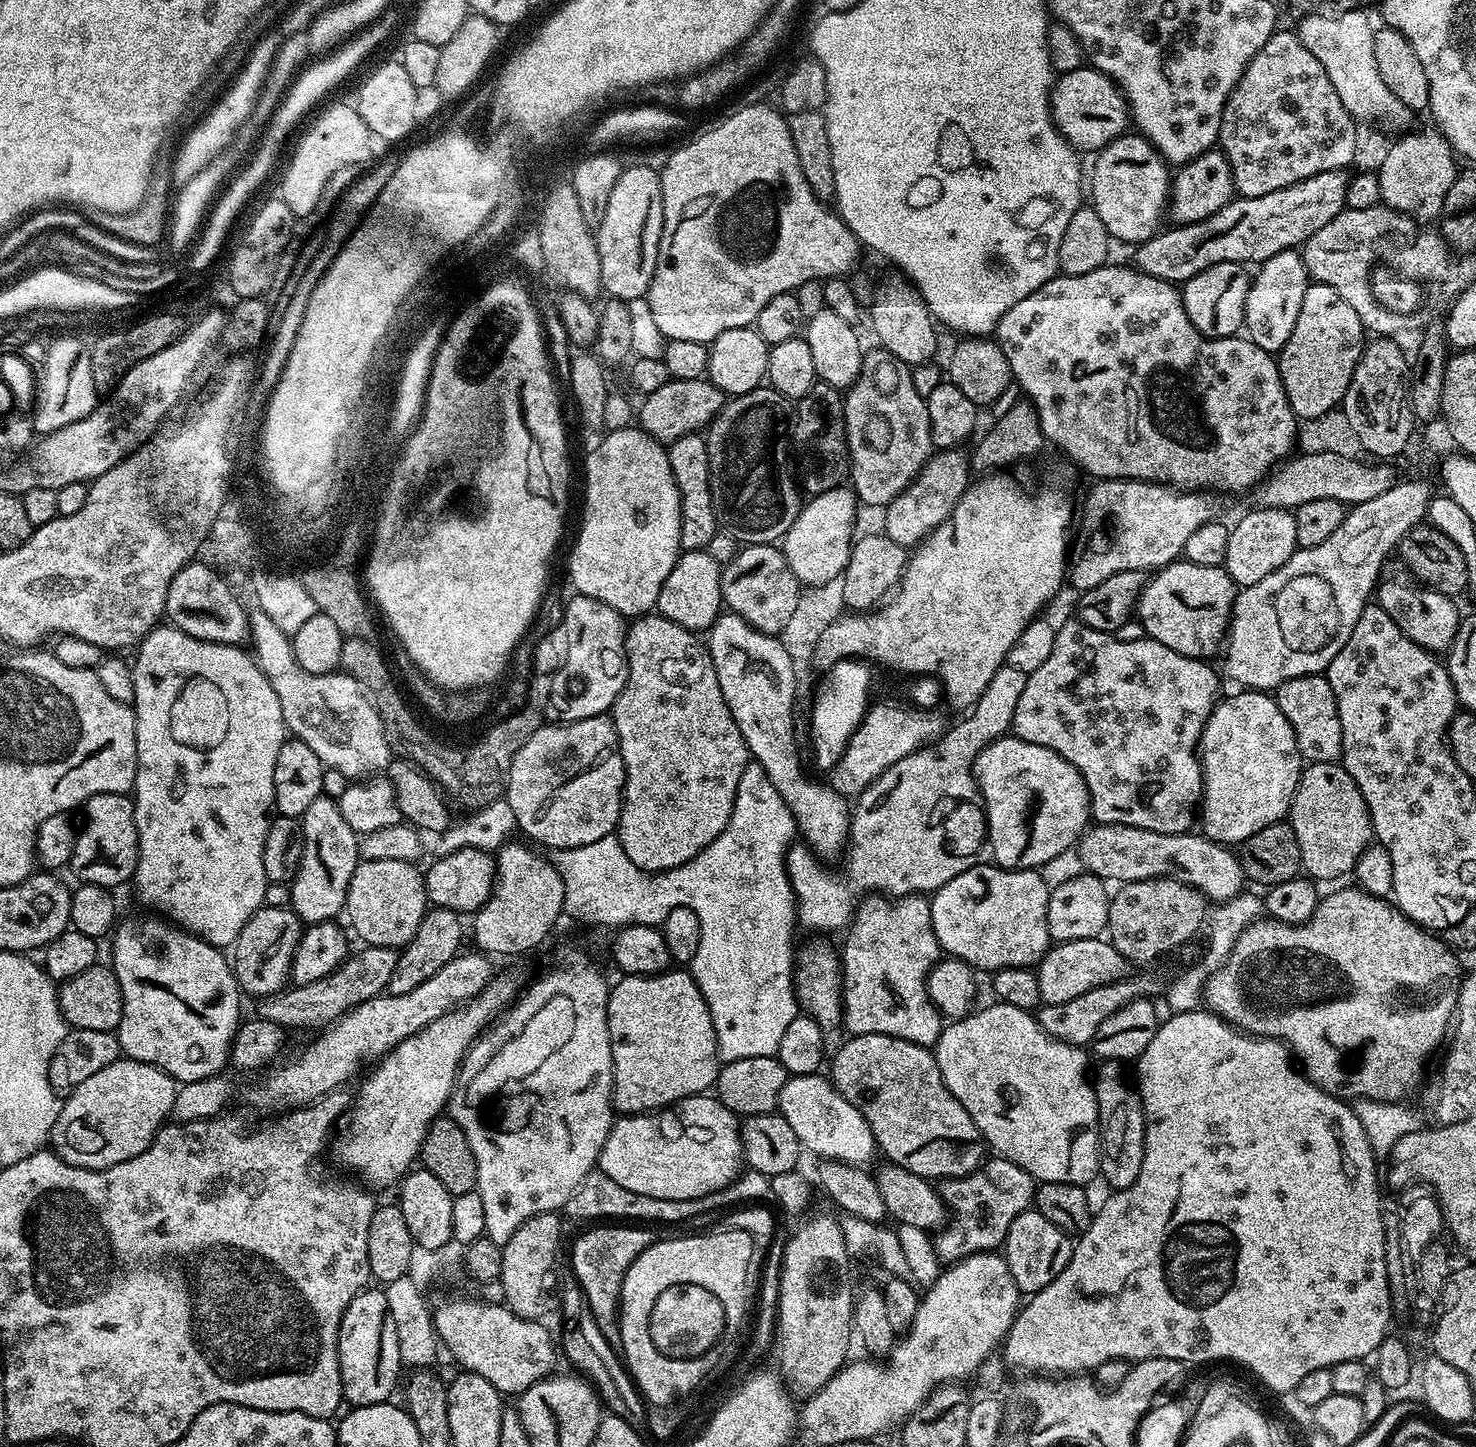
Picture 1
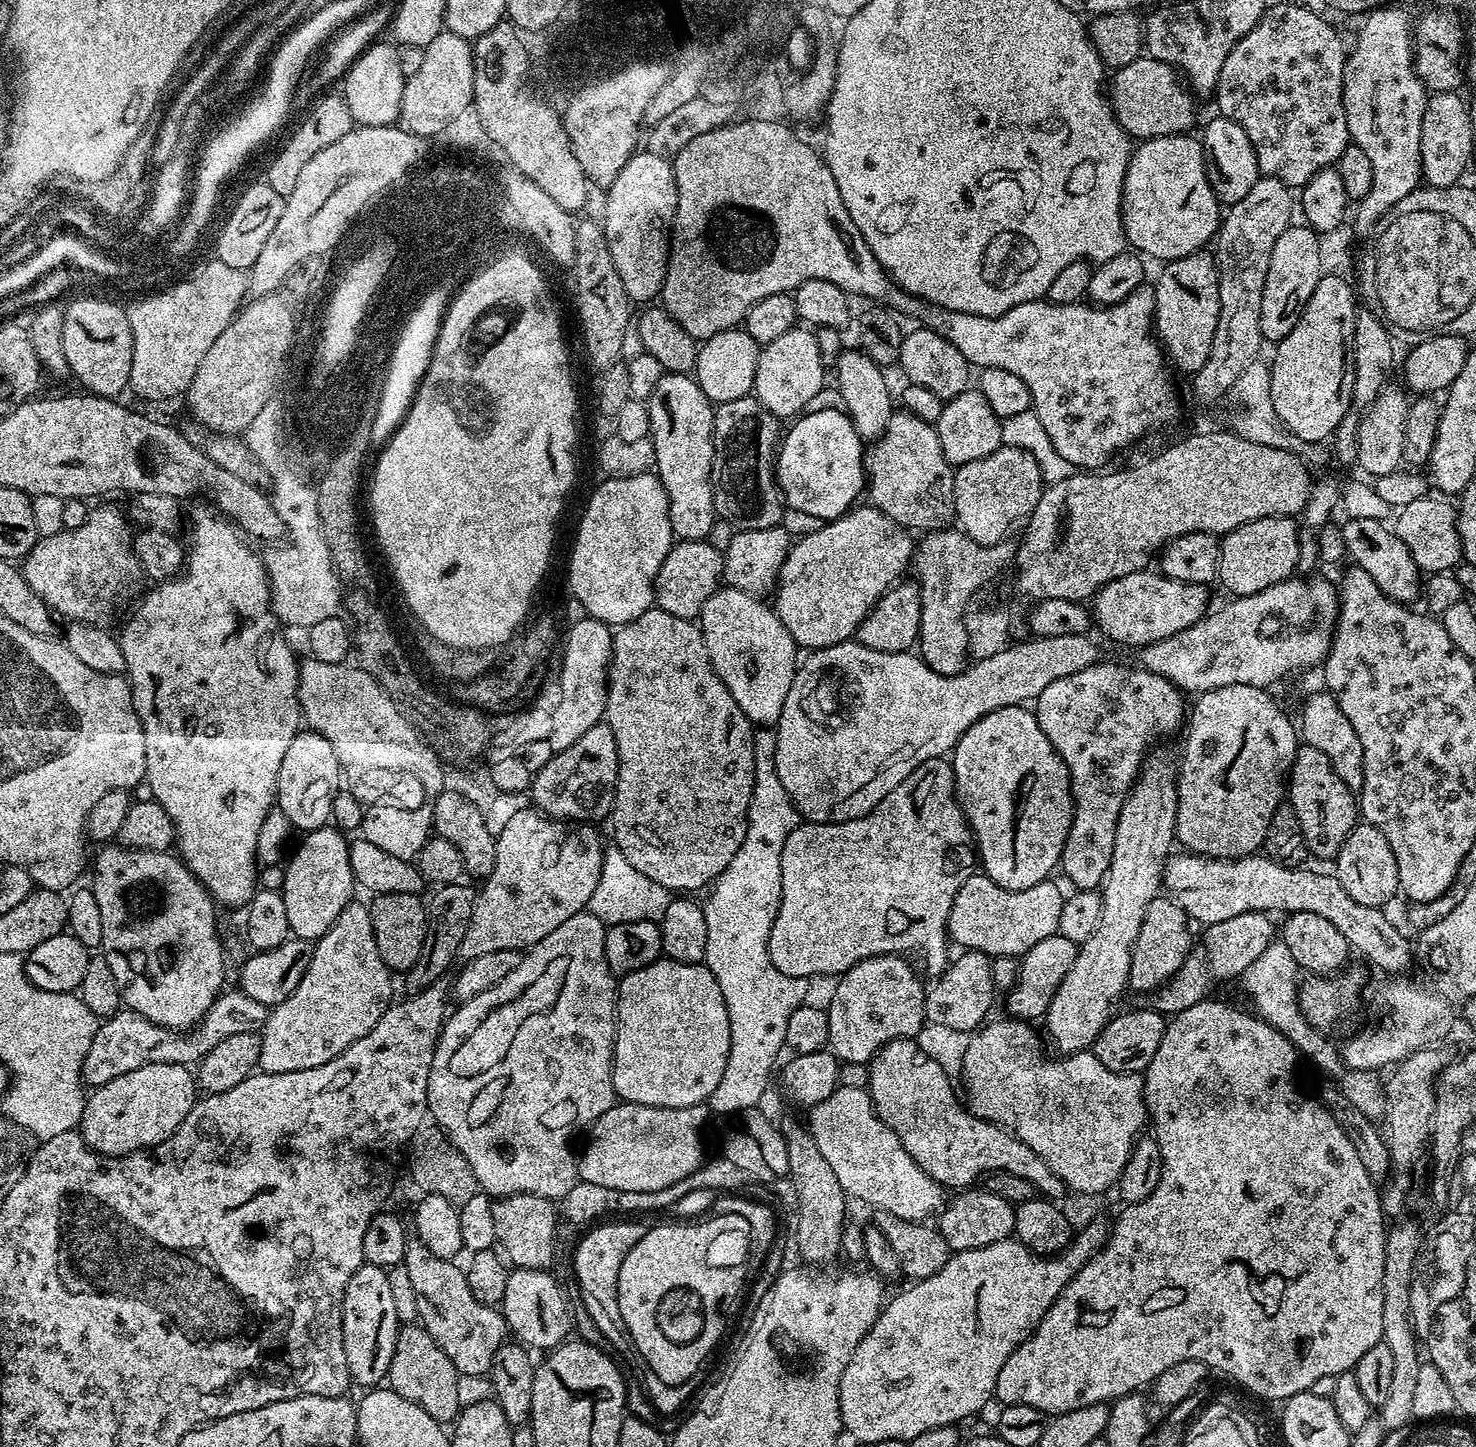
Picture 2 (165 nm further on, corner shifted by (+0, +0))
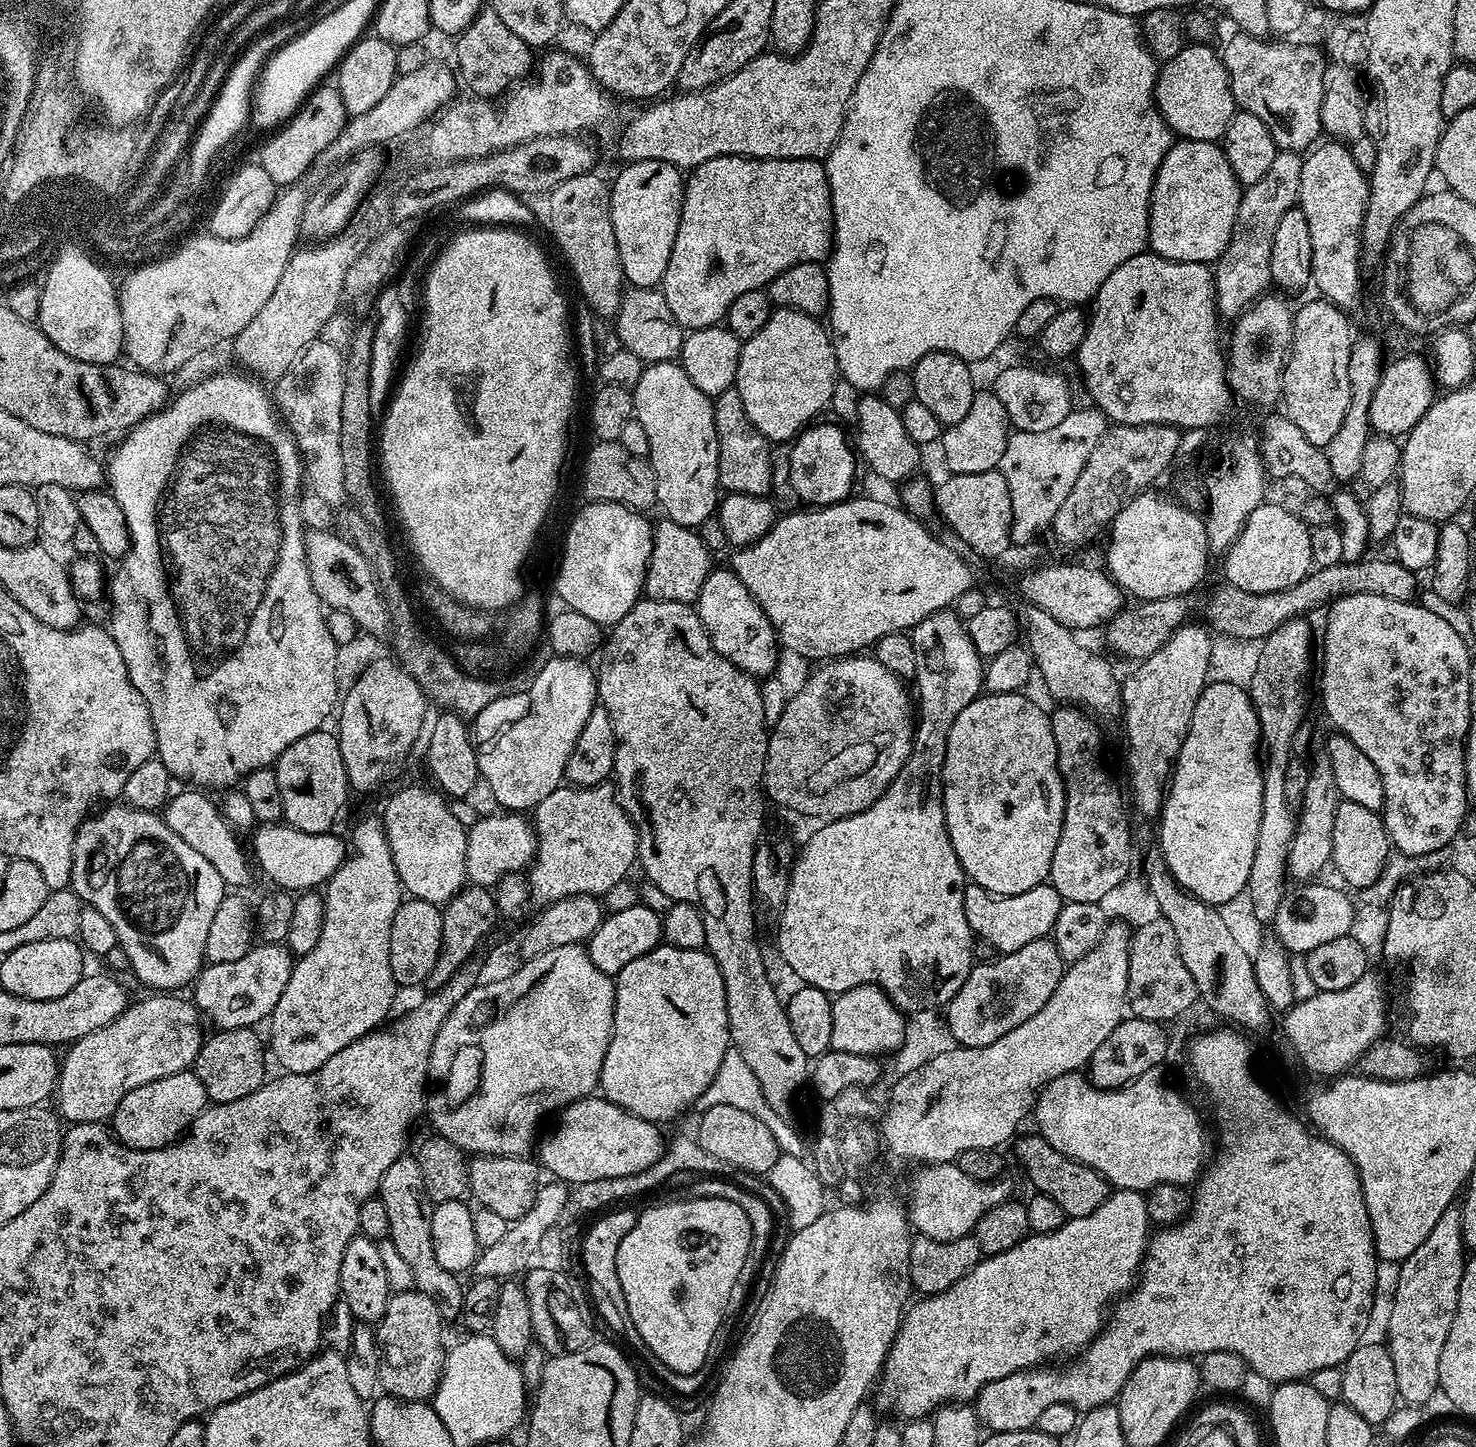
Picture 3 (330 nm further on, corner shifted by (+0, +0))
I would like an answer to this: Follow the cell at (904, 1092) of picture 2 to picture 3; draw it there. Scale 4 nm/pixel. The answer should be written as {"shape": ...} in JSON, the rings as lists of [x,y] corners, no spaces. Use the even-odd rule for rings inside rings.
{"shape":[[[1039,1134],[1031,1135],[1021,1135],[1015,1144],[1017,1143],[1016,1154],[1021,1160],[1020,1164],[1024,1167],[1029,1182],[1036,1187],[1035,1191],[1041,1196],[1054,1198],[1054,1202],[1062,1206],[1065,1217],[1094,1214],[1094,1210],[1098,1210],[1098,1206],[1106,1202],[1110,1191],[1108,1180],[1102,1178],[1098,1170],[1074,1158],[1066,1158],[1066,1154],[1058,1154],[1058,1150],[1054,1150],[1054,1146],[1050,1146],[1050,1142],[1046,1142]]]}

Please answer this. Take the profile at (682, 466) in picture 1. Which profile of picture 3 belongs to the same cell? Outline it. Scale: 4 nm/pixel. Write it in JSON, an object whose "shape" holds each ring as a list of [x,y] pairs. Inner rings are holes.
{"shape":[[[663,360],[657,364],[649,363],[644,369],[642,378],[638,378],[636,387],[631,389],[632,394],[632,411],[634,419],[642,422],[642,427],[646,429],[646,434],[650,438],[650,450],[647,459],[650,461],[654,478],[657,480],[656,504],[658,508],[664,511],[663,515],[669,520],[678,522],[687,528],[699,529],[700,524],[706,522],[714,516],[718,508],[718,489],[720,488],[720,479],[718,478],[718,438],[716,437],[716,427],[714,426],[714,410],[712,409],[713,397],[706,395],[702,390],[698,390],[698,386],[694,386],[694,382],[690,382],[690,374],[686,374],[686,370],[678,362]]]}

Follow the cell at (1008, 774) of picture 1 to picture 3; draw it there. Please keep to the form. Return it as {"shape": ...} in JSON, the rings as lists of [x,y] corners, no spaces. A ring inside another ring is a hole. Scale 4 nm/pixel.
{"shape":[[[989,692],[976,697],[966,710],[954,718],[950,726],[950,734],[946,738],[946,762],[944,763],[944,817],[946,830],[950,834],[950,842],[954,846],[954,854],[958,854],[958,862],[962,866],[965,877],[971,883],[982,886],[987,892],[1009,896],[1022,894],[1026,890],[1034,890],[1034,886],[1045,883],[1050,874],[1050,862],[1054,862],[1054,846],[1058,846],[1058,838],[1062,834],[1064,821],[1064,779],[1060,777],[1058,766],[1058,750],[1054,742],[1051,715],[1043,712],[1030,697],[1019,692]]]}

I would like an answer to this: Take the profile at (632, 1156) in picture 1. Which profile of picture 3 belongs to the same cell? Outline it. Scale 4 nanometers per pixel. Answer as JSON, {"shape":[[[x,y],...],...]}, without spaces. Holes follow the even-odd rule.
{"shape":[[[600,1094],[575,1100],[559,1113],[558,1119],[560,1125],[541,1146],[538,1160],[545,1173],[553,1172],[557,1181],[568,1186],[638,1174],[658,1162],[666,1147],[666,1136],[657,1125],[630,1114]]]}

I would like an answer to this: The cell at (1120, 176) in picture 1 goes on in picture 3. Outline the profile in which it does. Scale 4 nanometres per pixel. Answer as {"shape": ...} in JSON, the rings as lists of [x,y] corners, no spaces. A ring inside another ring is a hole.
{"shape":[[[1177,139],[1158,166],[1152,187],[1152,201],[1148,207],[1148,248],[1162,258],[1174,262],[1198,262],[1211,265],[1220,259],[1232,237],[1242,185],[1237,180],[1223,147],[1211,140]]]}

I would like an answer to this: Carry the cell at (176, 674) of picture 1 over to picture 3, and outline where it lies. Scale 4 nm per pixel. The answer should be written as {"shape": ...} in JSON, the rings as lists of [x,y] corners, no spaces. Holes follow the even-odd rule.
{"shape":[[[239,370],[240,372],[216,372],[213,376],[208,376],[205,380],[200,380],[197,384],[189,386],[185,392],[180,392],[171,397],[168,403],[155,412],[153,416],[147,416],[142,422],[138,422],[134,427],[123,433],[120,445],[112,452],[112,457],[106,460],[106,484],[110,489],[113,498],[118,502],[118,506],[122,506],[122,514],[126,518],[126,526],[128,527],[128,553],[125,554],[123,560],[119,561],[116,572],[116,577],[111,577],[110,580],[110,596],[112,592],[112,624],[110,623],[110,631],[114,642],[118,642],[118,650],[122,650],[122,662],[126,662],[126,670],[130,674],[130,682],[134,682],[134,690],[138,690],[138,694],[142,694],[142,698],[148,703],[150,710],[150,718],[154,722],[154,734],[156,735],[156,751],[155,755],[164,763],[166,770],[177,781],[189,780],[189,785],[199,786],[204,790],[213,790],[212,788],[228,788],[231,784],[239,785],[244,777],[249,776],[254,770],[259,768],[267,768],[275,765],[276,759],[286,750],[286,746],[290,746],[294,742],[298,742],[298,738],[302,738],[311,732],[319,732],[325,727],[324,719],[328,715],[333,715],[334,709],[338,704],[337,676],[335,664],[337,660],[337,647],[334,638],[330,638],[330,630],[328,629],[328,618],[325,609],[322,607],[318,594],[312,585],[310,578],[310,570],[308,569],[308,559],[305,556],[304,541],[298,538],[296,540],[296,526],[298,527],[298,493],[300,488],[301,478],[305,475],[305,465],[302,463],[302,453],[299,447],[292,448],[292,436],[286,429],[280,428],[280,424],[276,421],[277,409],[274,407],[273,397],[270,395],[269,389],[257,377],[249,374],[247,371]]]}

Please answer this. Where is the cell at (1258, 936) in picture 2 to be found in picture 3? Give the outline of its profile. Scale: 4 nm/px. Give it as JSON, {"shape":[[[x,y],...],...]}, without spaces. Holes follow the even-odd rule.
{"shape":[[[1308,882],[1297,892],[1289,891],[1284,899],[1280,901],[1276,917],[1271,922],[1271,931],[1274,930],[1274,939],[1278,941],[1289,954],[1307,954],[1315,950],[1317,946],[1323,946],[1326,942],[1334,942],[1334,938],[1342,938],[1353,931],[1352,923],[1356,920],[1356,908],[1352,900],[1347,896],[1349,893],[1343,887],[1335,888],[1332,884],[1316,884],[1320,882]]]}

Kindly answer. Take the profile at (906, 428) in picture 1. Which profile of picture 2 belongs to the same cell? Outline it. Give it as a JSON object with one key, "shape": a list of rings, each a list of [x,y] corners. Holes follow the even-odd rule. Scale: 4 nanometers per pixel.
{"shape":[[[893,411],[884,433],[867,449],[866,492],[873,507],[909,531],[947,527],[955,517],[954,468],[942,454],[935,427],[909,412]]]}

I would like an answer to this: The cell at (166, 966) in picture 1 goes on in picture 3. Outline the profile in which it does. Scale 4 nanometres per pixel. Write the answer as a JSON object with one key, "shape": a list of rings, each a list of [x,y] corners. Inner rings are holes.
{"shape":[[[120,802],[101,807],[99,811],[89,815],[80,823],[80,829],[77,830],[74,838],[70,888],[87,907],[99,910],[110,921],[110,926],[114,926],[117,945],[124,951],[128,959],[130,972],[133,972],[142,983],[149,984],[152,987],[149,989],[152,990],[180,990],[183,984],[188,986],[195,981],[196,975],[206,963],[204,951],[206,950],[206,938],[210,931],[210,924],[214,920],[214,914],[217,913],[218,906],[221,905],[226,895],[226,885],[222,878],[218,878],[218,870],[214,870],[214,866],[210,862],[206,862],[206,858],[202,858],[202,854],[198,854],[198,850],[193,850],[187,842],[182,842],[182,838],[178,838],[178,834],[174,834],[174,830],[170,830],[170,826],[166,826],[163,818],[157,813],[129,808]]]}

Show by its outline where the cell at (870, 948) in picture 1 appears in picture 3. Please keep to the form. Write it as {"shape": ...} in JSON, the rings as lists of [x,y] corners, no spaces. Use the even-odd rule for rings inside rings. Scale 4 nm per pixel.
{"shape":[[[877,984],[854,986],[839,993],[832,1001],[834,1030],[830,1034],[831,1051],[863,1056],[883,1057],[883,1052],[895,1053],[906,1034],[906,1016]]]}

